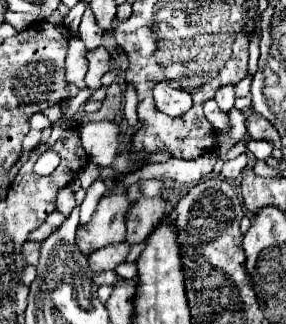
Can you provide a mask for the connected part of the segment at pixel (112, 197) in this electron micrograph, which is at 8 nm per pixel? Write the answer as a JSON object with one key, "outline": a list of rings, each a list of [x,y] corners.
{"outline":[[[116,183],[114,189],[106,189],[92,219],[78,227],[76,245],[84,255],[94,253],[100,247],[126,241],[126,213],[134,201],[126,199],[126,185]]]}

